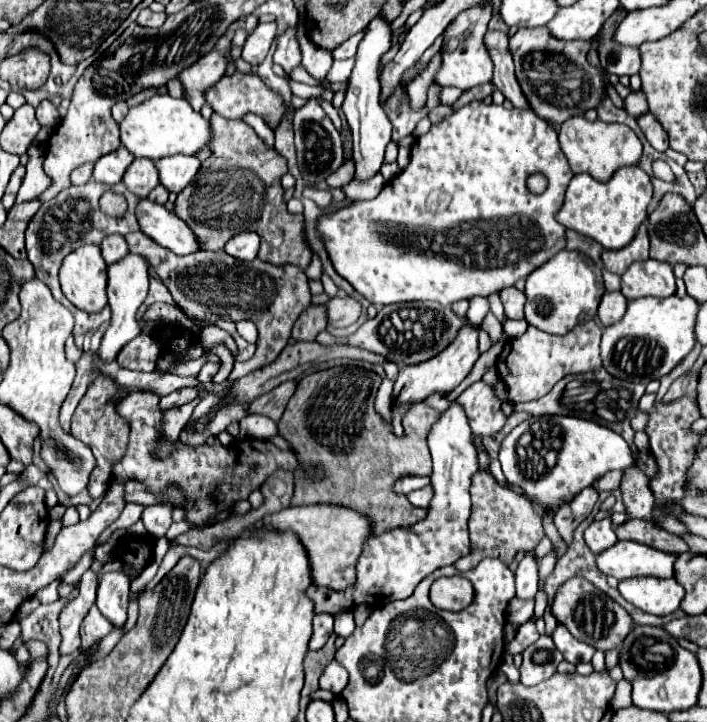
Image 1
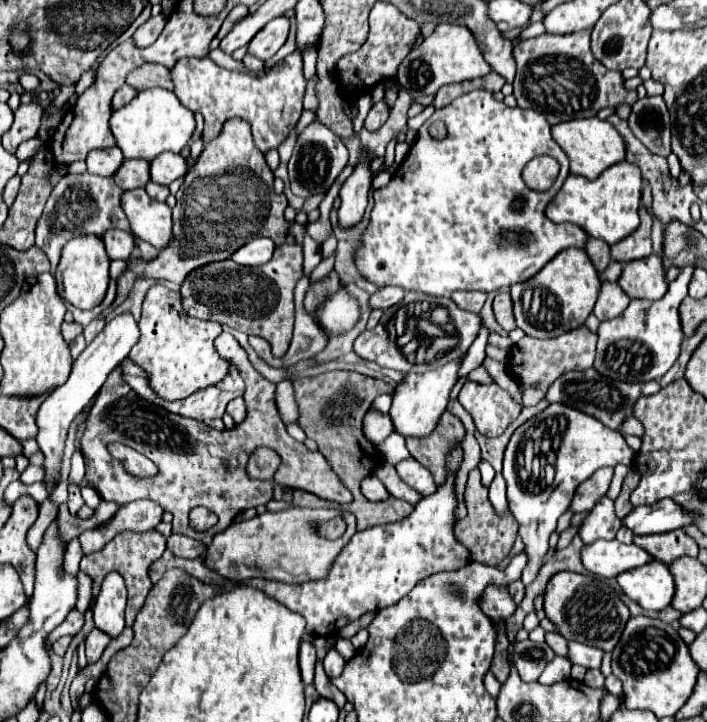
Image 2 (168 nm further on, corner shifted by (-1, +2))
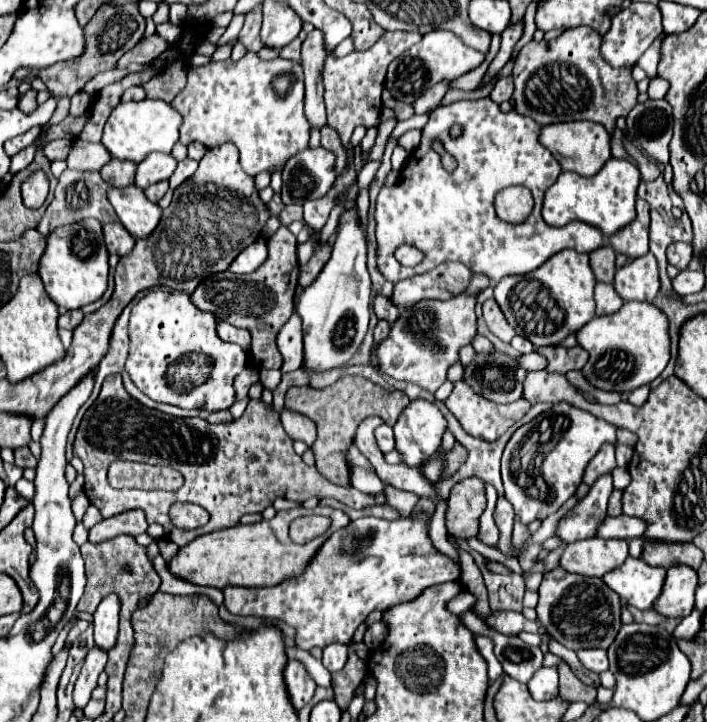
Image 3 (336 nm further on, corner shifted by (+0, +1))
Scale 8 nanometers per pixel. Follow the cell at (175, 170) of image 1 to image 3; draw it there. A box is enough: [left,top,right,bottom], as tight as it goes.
[136,152,178,189]

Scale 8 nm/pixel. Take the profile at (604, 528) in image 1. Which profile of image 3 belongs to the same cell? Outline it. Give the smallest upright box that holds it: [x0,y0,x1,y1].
[556,475,612,543]

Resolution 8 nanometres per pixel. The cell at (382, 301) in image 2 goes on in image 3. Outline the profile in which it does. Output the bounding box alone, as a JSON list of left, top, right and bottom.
[390,263,472,305]

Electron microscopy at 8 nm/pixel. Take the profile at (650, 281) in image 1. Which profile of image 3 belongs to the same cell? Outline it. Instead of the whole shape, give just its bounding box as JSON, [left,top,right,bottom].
[614,253,660,301]

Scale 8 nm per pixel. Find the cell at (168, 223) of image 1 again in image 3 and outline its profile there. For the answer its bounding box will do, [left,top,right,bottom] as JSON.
[108,185,162,239]

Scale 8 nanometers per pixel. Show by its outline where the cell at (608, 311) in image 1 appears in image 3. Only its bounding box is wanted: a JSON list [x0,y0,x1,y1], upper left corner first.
[594,283,624,315]

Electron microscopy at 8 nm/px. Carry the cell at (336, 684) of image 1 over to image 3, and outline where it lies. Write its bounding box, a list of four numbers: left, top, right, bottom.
[322,643,348,673]

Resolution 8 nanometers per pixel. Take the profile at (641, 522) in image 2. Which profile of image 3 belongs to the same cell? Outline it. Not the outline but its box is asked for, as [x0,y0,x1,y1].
[598,515,648,539]

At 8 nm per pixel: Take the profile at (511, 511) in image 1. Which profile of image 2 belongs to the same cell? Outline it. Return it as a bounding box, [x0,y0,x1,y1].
[455,468,517,566]

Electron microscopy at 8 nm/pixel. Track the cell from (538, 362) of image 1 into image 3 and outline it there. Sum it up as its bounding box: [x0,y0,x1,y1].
[536,345,588,373]

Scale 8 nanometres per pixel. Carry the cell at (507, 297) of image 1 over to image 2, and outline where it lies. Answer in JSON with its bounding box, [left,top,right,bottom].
[493,292,515,332]

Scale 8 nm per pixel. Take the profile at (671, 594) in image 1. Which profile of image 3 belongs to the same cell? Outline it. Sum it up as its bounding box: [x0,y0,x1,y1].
[604,557,666,609]

